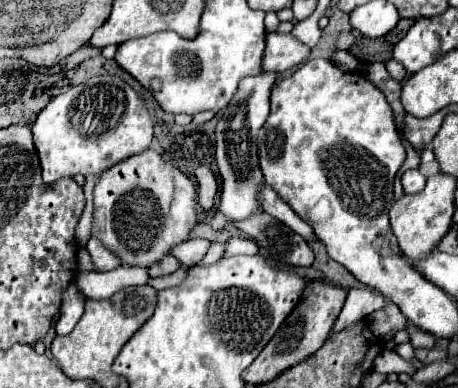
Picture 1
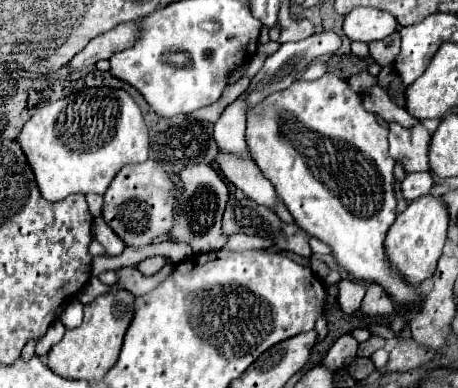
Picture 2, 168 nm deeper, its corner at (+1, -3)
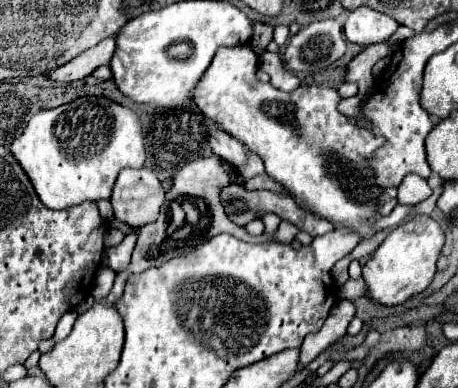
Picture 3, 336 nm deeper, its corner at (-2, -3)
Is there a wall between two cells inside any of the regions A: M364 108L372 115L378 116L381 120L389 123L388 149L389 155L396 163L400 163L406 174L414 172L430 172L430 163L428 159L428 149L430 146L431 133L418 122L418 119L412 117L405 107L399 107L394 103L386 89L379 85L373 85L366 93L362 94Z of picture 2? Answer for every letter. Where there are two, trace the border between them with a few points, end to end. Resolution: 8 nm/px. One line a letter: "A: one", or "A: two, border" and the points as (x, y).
A: two, border (388, 122), (397, 122), (405, 127), (410, 127), (417, 122)

